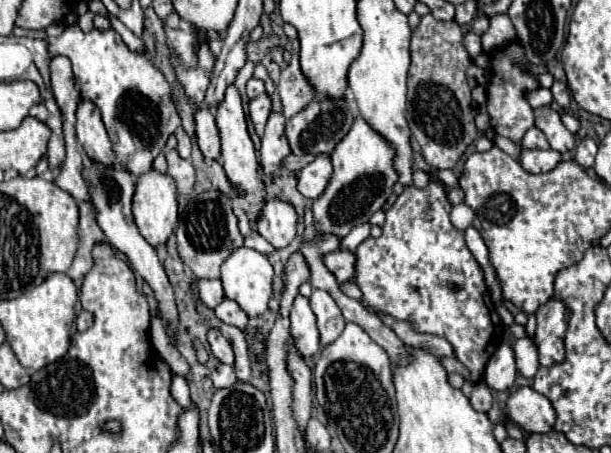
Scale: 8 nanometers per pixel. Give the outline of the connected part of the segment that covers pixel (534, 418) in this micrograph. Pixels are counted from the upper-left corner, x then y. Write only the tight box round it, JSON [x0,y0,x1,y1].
[506,386,556,434]

